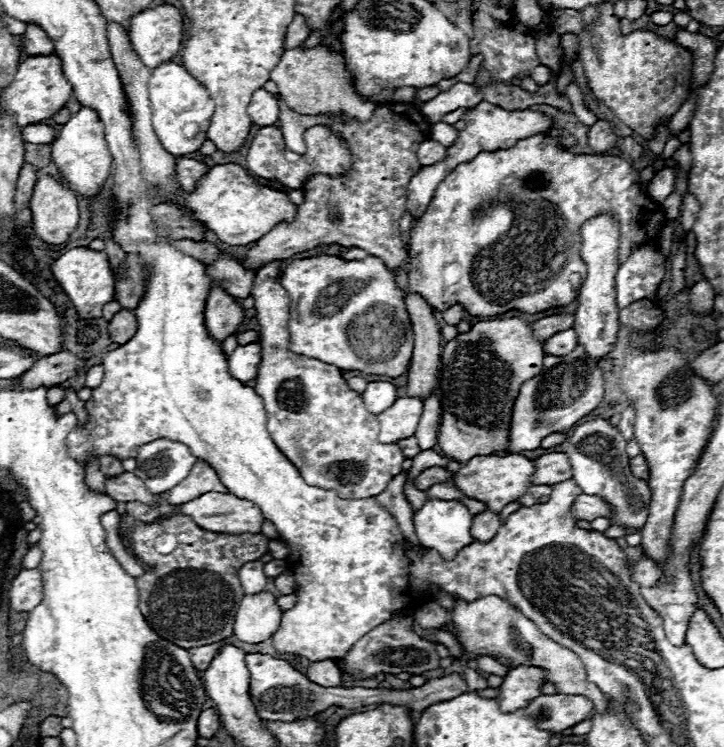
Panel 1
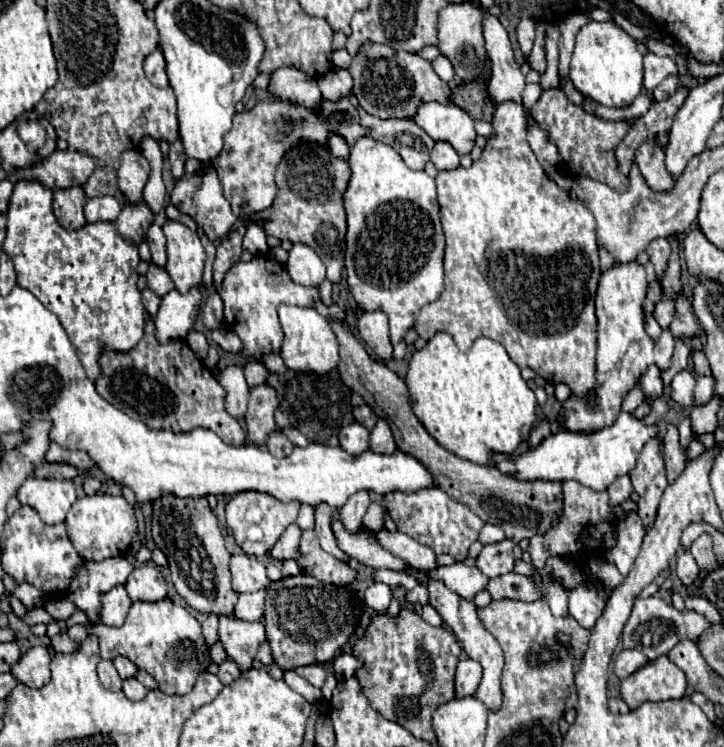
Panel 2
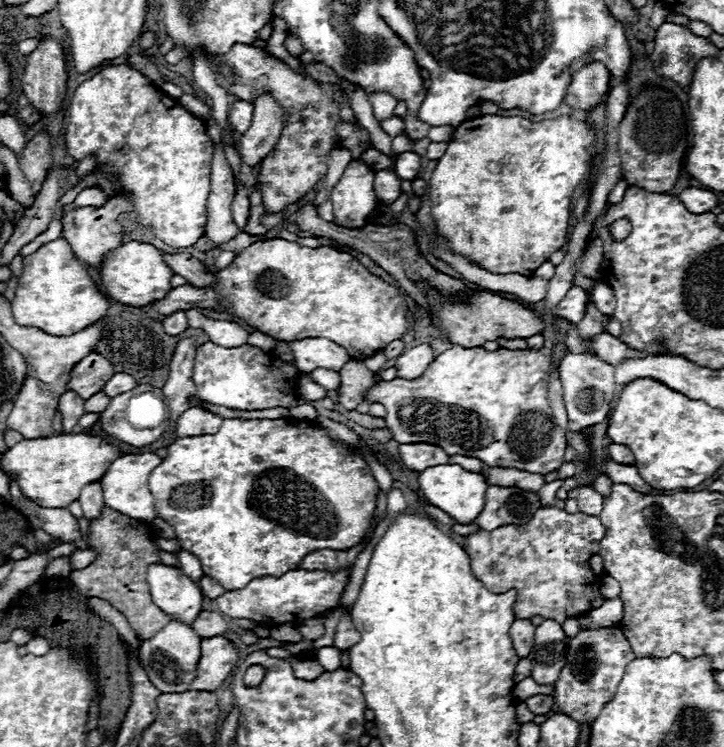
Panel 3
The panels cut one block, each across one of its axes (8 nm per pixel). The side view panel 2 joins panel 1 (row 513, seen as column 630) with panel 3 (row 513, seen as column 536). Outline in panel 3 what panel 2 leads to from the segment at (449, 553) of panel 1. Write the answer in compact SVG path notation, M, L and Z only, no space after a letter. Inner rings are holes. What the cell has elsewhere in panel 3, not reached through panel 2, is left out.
M442 464L442 466L430 466L424 472L420 472L420 490L426 496L430 504L444 510L450 518L454 518L458 524L470 524L476 520L476 516L484 508L484 494L488 488L488 482L482 474L470 472L460 468L458 464Z

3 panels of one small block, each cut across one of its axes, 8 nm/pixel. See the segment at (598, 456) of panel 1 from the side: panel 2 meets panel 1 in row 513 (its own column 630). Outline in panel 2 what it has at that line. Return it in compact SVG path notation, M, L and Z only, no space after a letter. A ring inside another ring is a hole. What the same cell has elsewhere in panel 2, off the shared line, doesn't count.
M648 596L648 598L636 598L632 614L624 626L622 632L622 648L636 648L640 652L648 652L646 656L650 660L656 660L670 652L680 640L698 640L698 636L708 628L708 620L696 612L678 612L672 604L664 602L660 596Z

